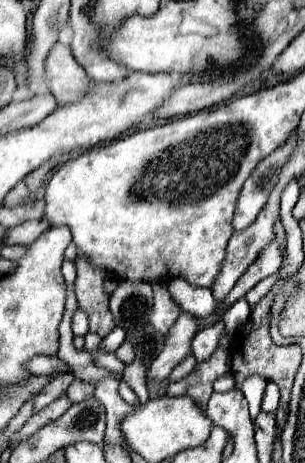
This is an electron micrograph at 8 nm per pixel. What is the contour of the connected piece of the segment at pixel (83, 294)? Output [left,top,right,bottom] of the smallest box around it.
[75,258,113,338]

